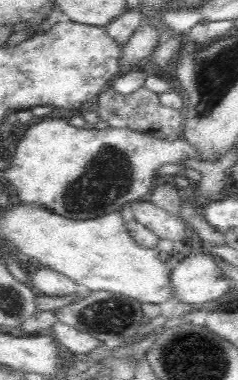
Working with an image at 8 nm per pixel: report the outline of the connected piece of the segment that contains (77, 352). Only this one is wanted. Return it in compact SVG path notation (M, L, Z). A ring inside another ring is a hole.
M60 321L53 324L52 332L54 333L54 341L57 340L58 344L64 346L62 352L65 356L84 356L100 343L89 333L78 331L73 325Z

